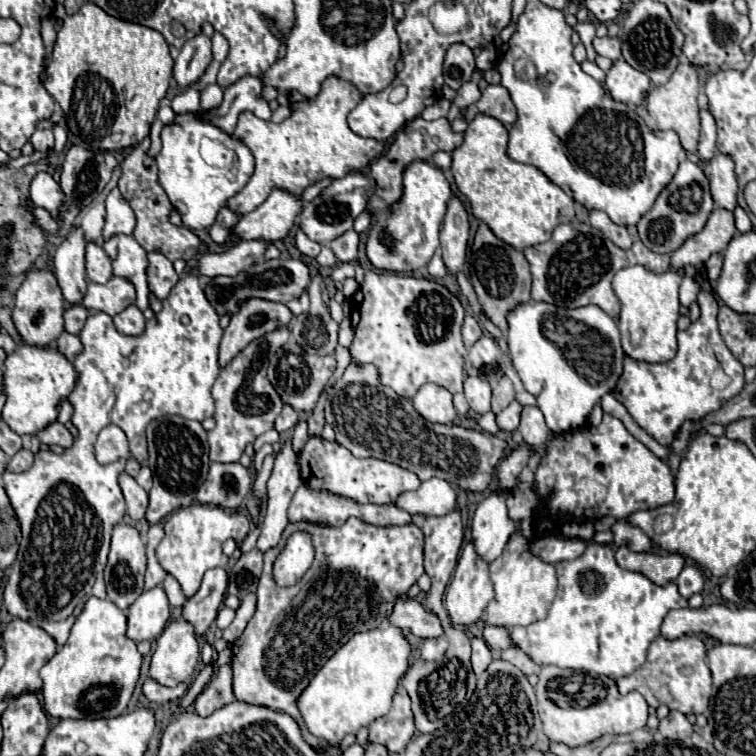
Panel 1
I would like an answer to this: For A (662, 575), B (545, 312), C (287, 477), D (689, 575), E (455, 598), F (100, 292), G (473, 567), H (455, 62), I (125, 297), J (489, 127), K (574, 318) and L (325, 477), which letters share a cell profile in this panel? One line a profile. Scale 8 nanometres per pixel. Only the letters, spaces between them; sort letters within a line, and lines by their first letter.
A
B K
C
D
E G
F I
H
J
L

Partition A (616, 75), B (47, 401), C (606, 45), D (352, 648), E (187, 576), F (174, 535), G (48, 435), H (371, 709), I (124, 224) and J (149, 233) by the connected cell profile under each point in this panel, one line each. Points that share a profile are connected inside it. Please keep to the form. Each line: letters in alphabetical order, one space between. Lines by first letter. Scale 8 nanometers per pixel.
A
B
C
D H
E F
G
I
J

